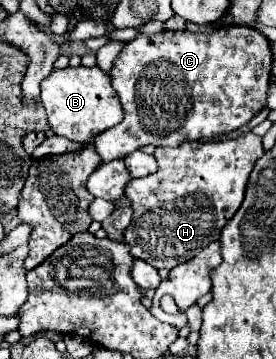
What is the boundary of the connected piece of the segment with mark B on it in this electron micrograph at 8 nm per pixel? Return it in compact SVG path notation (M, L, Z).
M65 67L55 69L41 81L41 101L47 111L51 131L77 143L87 143L95 135L123 121L123 109L109 73L99 67Z

